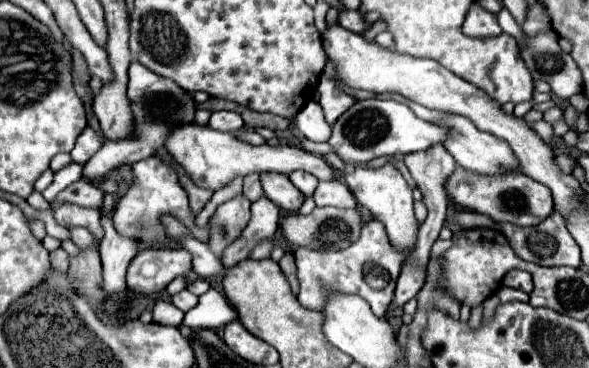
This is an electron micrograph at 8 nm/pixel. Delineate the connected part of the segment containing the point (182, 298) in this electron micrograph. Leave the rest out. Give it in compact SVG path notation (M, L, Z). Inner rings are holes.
M184 288L184 292L178 292L172 296L172 304L176 308L180 308L182 312L188 312L190 308L194 308L198 304L198 296L194 296L192 292L188 292L188 288Z

